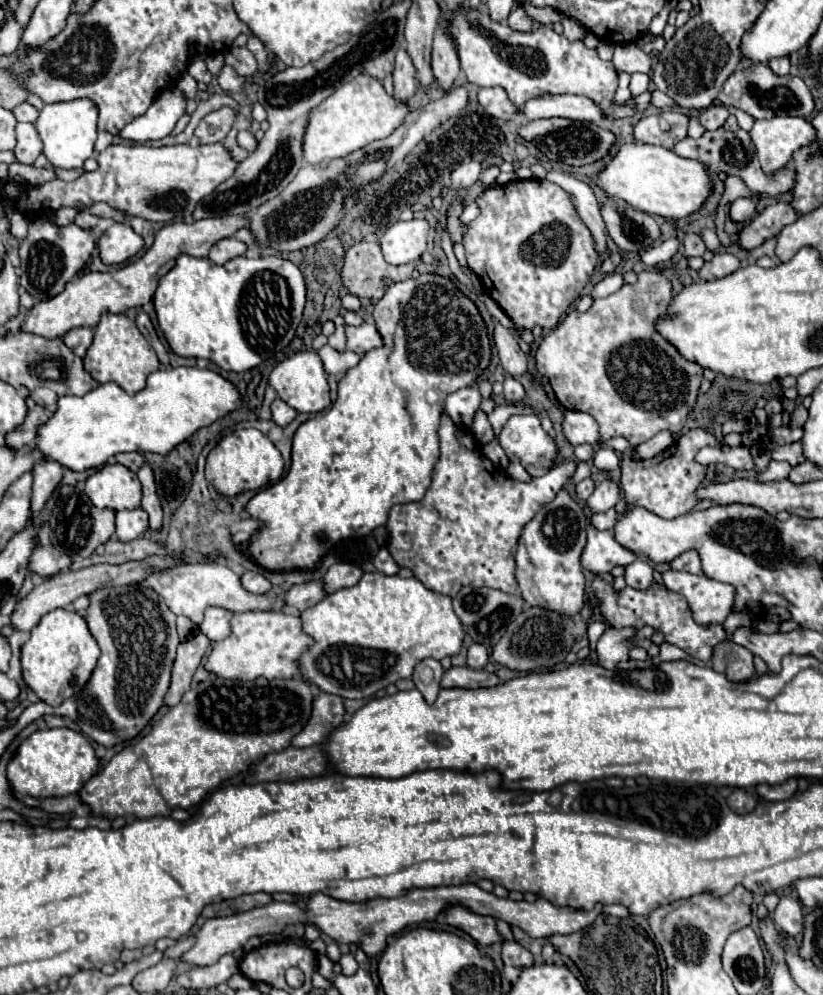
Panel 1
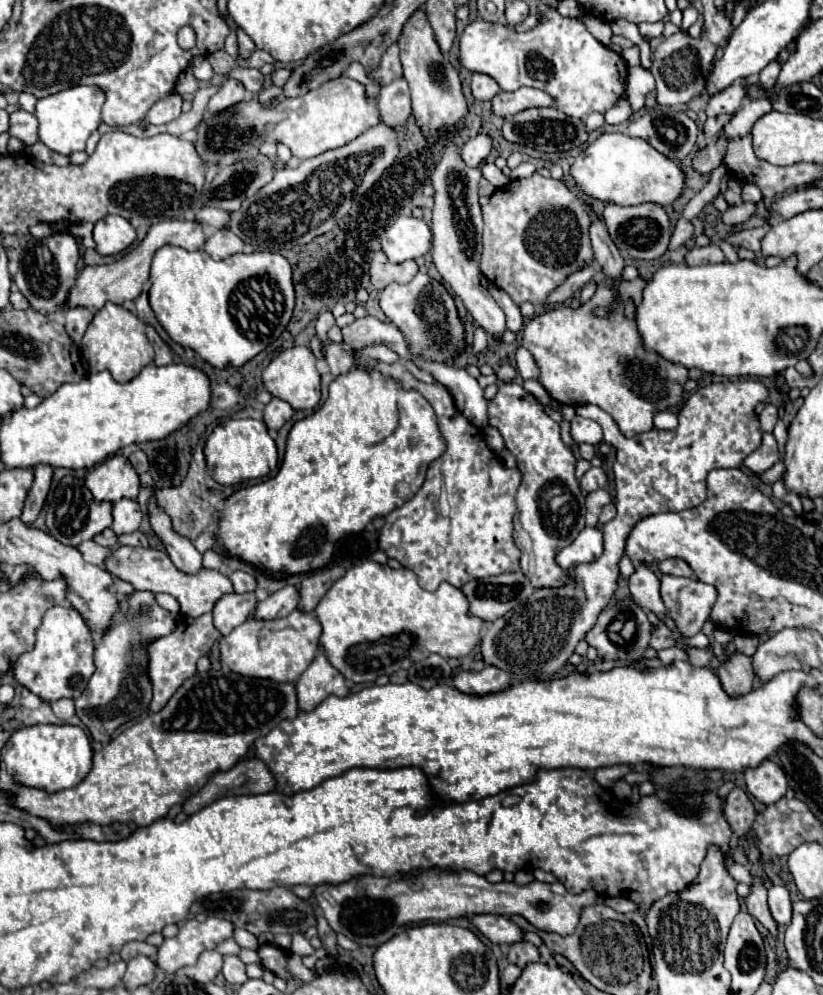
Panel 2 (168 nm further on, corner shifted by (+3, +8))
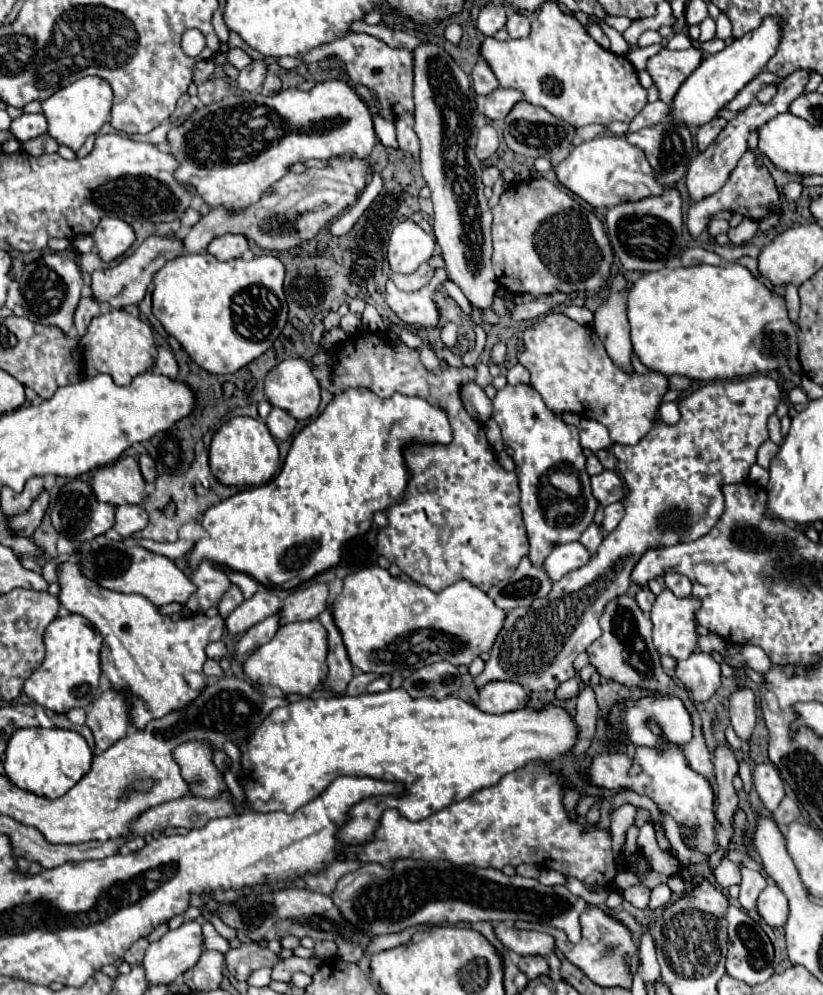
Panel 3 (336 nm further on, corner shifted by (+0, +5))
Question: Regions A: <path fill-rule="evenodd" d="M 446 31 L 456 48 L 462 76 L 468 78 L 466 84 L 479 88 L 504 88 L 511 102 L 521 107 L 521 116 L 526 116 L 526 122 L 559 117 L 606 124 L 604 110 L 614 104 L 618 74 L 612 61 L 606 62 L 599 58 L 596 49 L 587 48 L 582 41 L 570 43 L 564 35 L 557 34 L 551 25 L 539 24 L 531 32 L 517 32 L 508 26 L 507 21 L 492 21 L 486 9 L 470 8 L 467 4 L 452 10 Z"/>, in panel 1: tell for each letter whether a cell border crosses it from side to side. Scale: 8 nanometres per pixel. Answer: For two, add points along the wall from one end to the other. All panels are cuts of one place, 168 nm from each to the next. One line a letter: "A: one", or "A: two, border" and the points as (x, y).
A: two, border (520, 106), (528, 99), (538, 95), (578, 94), (589, 97), (603, 111)

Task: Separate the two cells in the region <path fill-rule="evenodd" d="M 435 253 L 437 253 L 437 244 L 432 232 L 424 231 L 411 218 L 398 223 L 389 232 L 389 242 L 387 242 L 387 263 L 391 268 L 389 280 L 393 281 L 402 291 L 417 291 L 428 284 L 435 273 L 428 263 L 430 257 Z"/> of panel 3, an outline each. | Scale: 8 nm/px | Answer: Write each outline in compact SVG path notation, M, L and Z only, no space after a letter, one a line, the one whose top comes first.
M411 218L398 223L389 232L387 263L391 272L413 273L437 253L437 244L432 232L426 232Z
M422 263L416 271L409 274L389 273L389 280L396 284L398 289L405 292L417 291L422 286L431 281L435 271L429 266L429 263Z

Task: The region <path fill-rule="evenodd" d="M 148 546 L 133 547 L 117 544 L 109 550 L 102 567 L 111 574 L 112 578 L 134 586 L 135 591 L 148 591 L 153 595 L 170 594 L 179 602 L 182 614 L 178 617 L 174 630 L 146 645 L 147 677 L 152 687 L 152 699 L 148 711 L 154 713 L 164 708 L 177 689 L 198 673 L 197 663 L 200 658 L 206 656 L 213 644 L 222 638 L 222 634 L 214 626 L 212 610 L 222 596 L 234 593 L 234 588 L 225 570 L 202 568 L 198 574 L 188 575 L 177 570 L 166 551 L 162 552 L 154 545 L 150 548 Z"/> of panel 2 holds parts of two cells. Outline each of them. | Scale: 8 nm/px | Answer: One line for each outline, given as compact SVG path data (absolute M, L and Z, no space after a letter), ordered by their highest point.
M116 545L104 558L102 567L111 574L112 578L117 578L135 587L135 591L148 591L156 594L170 594L174 596L180 605L181 616L197 618L202 614L212 613L215 604L222 599L222 596L234 593L231 580L229 580L225 570L211 570L202 568L198 574L188 575L177 570L173 562L169 559L167 552L158 550L154 545L144 547L133 547L126 545Z
M208 613L197 618L179 616L171 633L160 636L146 645L147 677L152 687L152 699L148 709L150 713L159 712L164 708L177 689L198 673L198 661L202 656L206 656L213 644L221 638L222 634L214 626L212 613Z

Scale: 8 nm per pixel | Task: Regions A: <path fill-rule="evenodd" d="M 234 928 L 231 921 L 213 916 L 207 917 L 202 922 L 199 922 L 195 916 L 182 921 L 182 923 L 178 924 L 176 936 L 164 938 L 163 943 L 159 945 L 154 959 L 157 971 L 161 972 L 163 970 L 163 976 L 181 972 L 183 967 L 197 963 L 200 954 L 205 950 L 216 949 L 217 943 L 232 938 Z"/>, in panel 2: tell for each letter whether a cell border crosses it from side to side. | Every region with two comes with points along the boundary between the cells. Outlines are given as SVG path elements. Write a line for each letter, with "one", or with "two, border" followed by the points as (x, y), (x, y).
A: one

